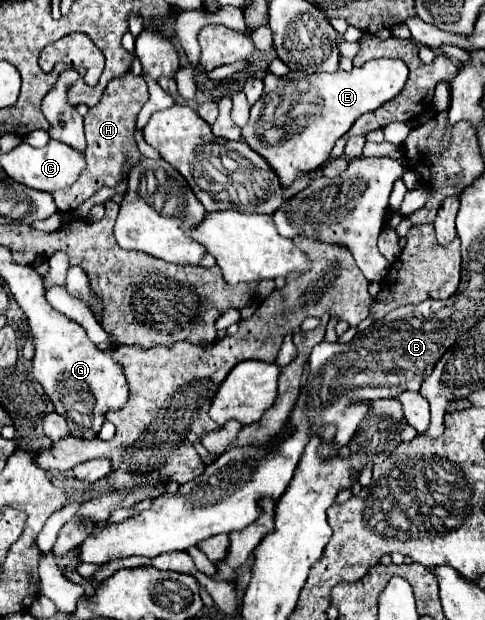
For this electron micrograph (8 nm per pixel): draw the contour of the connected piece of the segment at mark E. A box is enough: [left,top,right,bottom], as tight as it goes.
[243,58,407,188]

